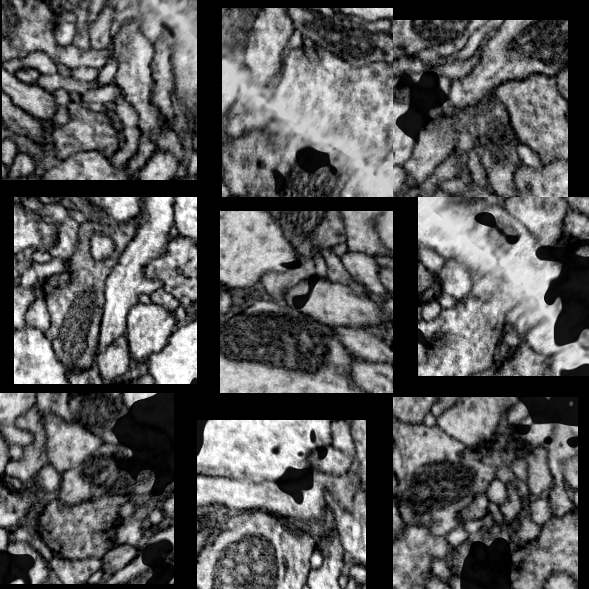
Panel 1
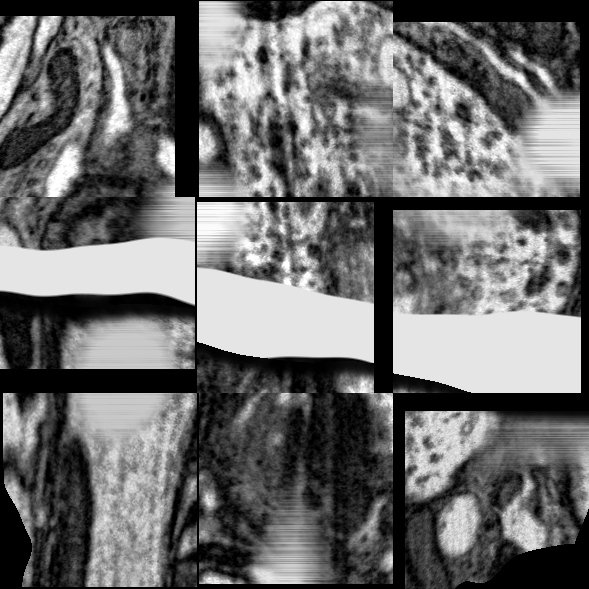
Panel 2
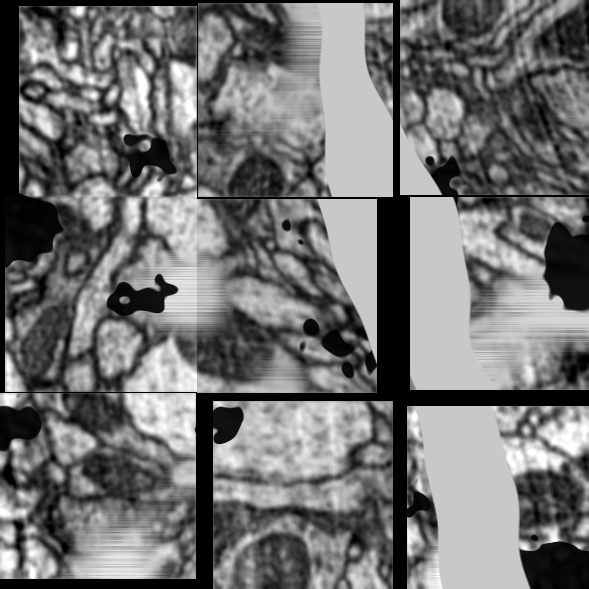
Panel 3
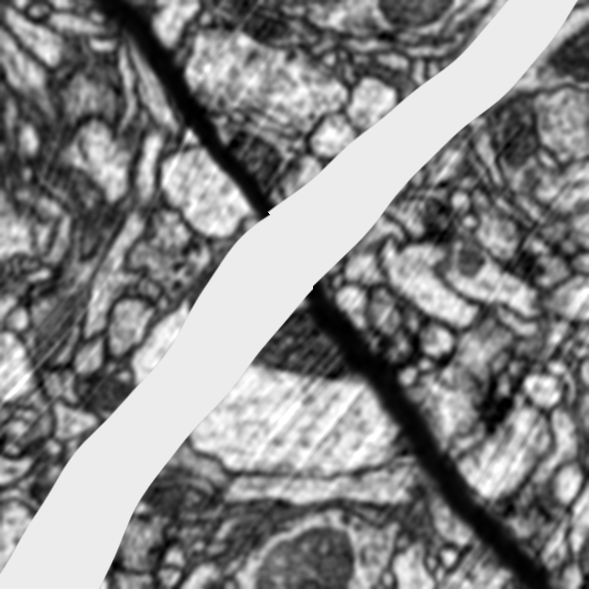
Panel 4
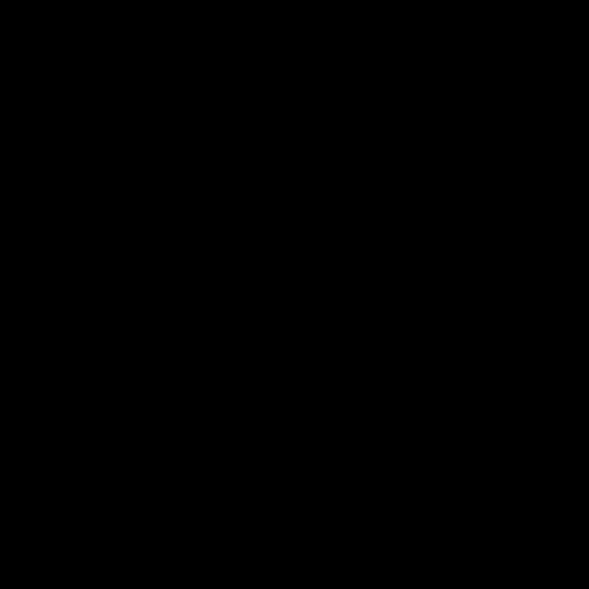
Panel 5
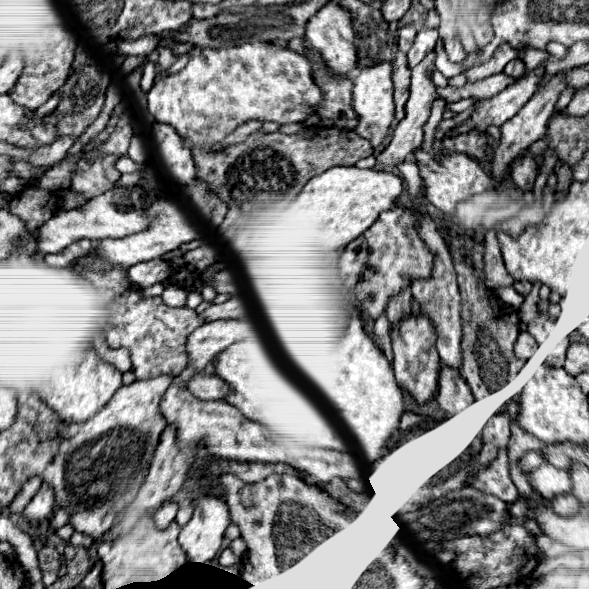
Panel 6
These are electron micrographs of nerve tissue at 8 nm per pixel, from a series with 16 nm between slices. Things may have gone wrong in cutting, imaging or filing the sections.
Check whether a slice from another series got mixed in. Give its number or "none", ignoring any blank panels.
2

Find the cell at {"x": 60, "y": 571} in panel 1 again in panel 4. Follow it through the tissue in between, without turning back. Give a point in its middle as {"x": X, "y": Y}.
{"x": 131, "y": 586}

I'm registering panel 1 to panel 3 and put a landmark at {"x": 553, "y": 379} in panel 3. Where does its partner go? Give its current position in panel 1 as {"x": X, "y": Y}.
{"x": 484, "y": 368}

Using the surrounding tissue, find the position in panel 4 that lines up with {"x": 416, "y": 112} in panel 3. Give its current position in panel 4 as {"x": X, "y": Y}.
{"x": 337, "y": 101}

